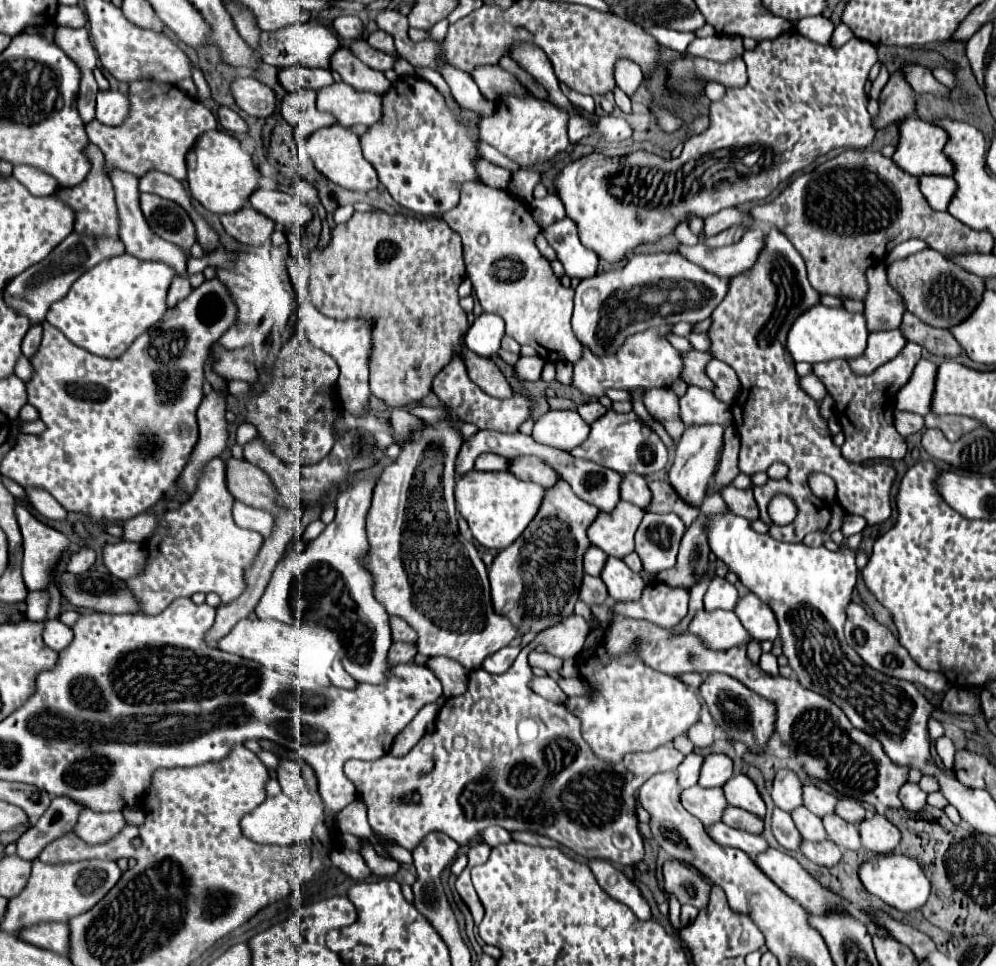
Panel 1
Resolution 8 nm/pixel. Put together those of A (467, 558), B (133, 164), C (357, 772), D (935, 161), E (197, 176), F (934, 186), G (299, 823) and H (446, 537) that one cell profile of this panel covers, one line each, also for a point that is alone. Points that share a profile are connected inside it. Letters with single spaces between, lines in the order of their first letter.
A H
B
C
D
E
F
G

